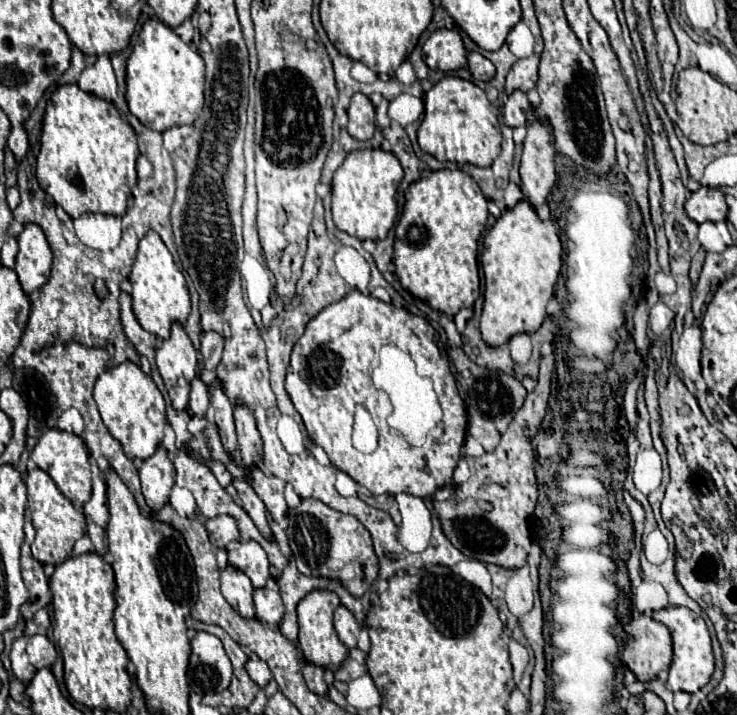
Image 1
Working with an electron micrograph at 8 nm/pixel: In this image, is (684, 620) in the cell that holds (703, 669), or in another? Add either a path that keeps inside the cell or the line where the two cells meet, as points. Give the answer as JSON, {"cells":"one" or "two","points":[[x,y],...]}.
{"cells":"one","points":[[695,645]]}

